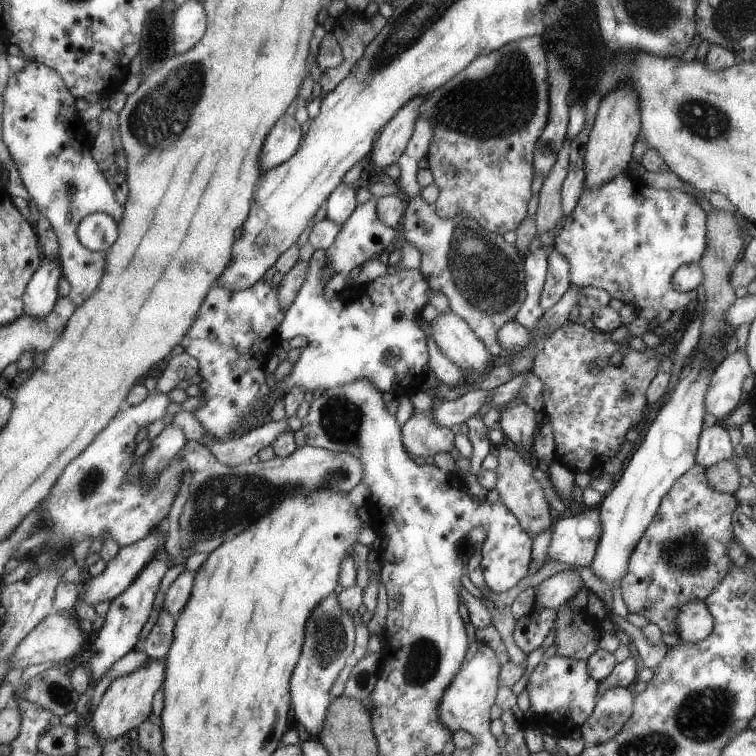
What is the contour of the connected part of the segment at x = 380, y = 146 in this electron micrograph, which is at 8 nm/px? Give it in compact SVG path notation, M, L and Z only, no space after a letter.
M425 95L415 97L406 102L389 121L386 122L378 140L374 142L374 148L368 156L371 166L377 170L383 170L389 164L396 162L401 156L407 140L411 136L413 123L421 110L422 100Z

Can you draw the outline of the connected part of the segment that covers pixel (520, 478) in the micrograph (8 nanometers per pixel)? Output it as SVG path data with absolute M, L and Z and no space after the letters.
M498 445L494 450L497 460L495 491L501 501L518 520L519 526L533 539L542 530L550 529L555 524L549 515L550 505L543 497L543 489L531 475L533 465L526 464L516 448Z

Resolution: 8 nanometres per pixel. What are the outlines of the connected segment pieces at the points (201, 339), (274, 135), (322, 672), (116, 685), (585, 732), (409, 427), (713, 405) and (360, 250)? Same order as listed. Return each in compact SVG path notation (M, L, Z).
M261 277L253 285L235 292L211 287L195 313L193 324L178 342L184 352L197 361L199 368L194 381L204 401L190 413L204 426L204 431L212 439L224 441L249 433L248 428L242 425L244 417L250 414L258 399L264 399L269 393L261 364L265 364L267 358L272 356L271 352L277 346L279 322L283 322L285 316L285 310L276 297L278 288L270 283L270 279Z
M293 116L279 118L279 126L271 130L271 138L263 142L261 170L269 170L279 162L285 162L297 150L303 136L304 127L300 126Z
M331 593L311 611L304 629L297 666L293 668L293 674L289 678L289 696L297 722L304 726L310 737L317 738L325 711L331 702L327 692L353 650L353 619L341 610L335 594Z
M149 659L130 673L114 678L103 692L101 699L90 712L90 725L101 746L105 741L126 736L131 728L138 727L152 712L152 698L165 680L165 664L159 659Z
M614 687L596 698L591 714L578 728L585 742L607 742L625 724L632 711L632 698L627 687Z
M435 404L427 411L414 410L413 414L405 421L402 426L402 442L403 448L407 454L413 458L425 458L427 456L435 456L437 452L448 452L453 448L453 433L444 426L436 425L432 419L434 418Z
M737 349L719 362L712 370L709 386L704 398L706 413L712 414L716 420L724 420L729 412L739 404L741 384L747 374L751 374L751 366L745 352Z
M371 197L365 203L359 204L350 217L342 223L341 230L337 233L332 245L324 250L327 256L322 280L326 282L334 274L347 275L353 268L361 267L365 260L370 260L386 251L396 233L394 228L384 225L382 219L378 217L376 197Z

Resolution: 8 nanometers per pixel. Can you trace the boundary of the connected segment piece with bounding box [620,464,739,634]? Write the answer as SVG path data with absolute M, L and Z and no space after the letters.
M694 464L684 472L662 496L653 520L630 554L626 573L620 578L620 594L628 612L644 616L649 623L656 624L662 633L676 634L674 620L680 606L689 601L702 601L715 590L732 564L725 545L732 535L732 514L738 505L733 494L720 493L707 482L704 467Z

